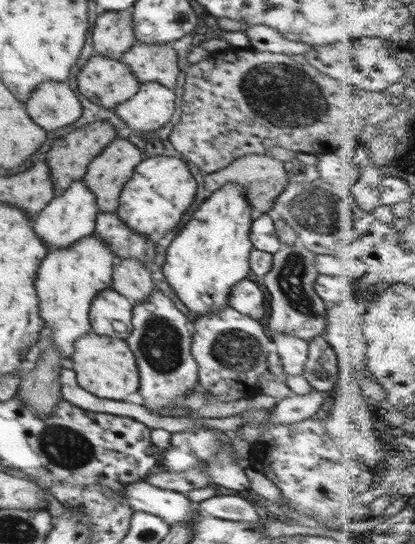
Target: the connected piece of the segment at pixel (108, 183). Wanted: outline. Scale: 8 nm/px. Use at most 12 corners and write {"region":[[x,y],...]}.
{"region":[[116,136],[81,180],[99,213],[117,213],[125,182],[144,156]]}

